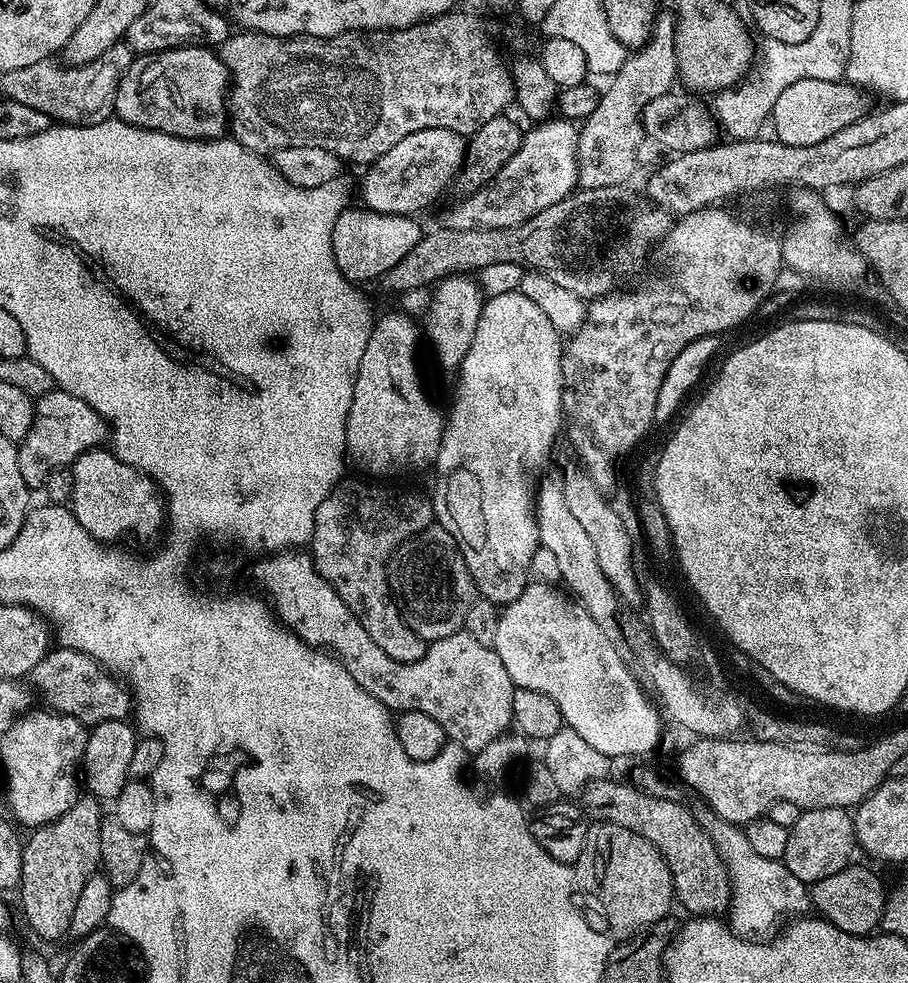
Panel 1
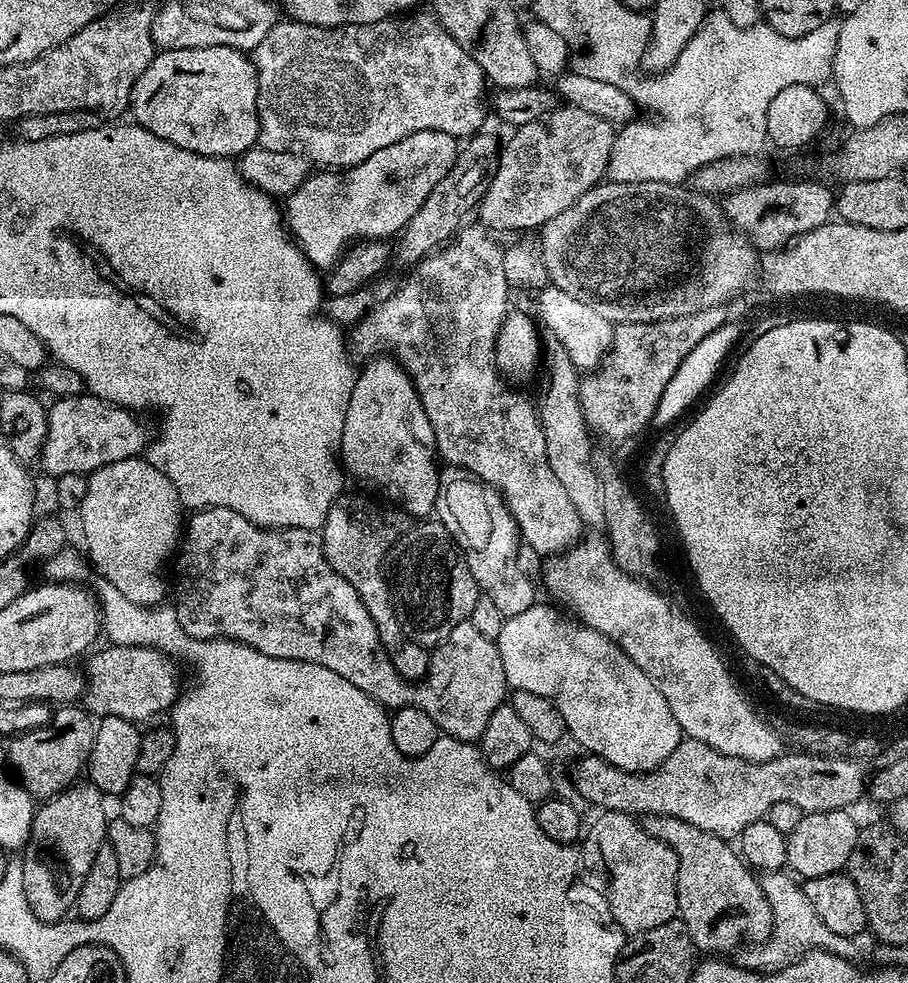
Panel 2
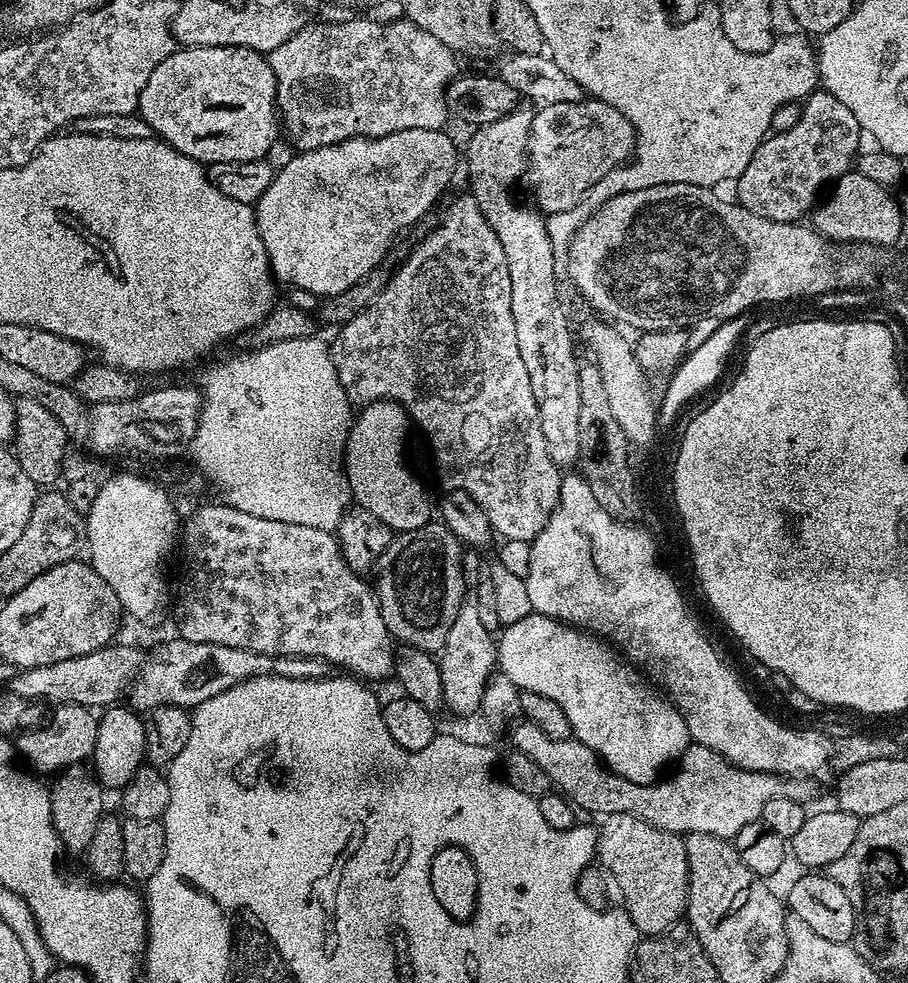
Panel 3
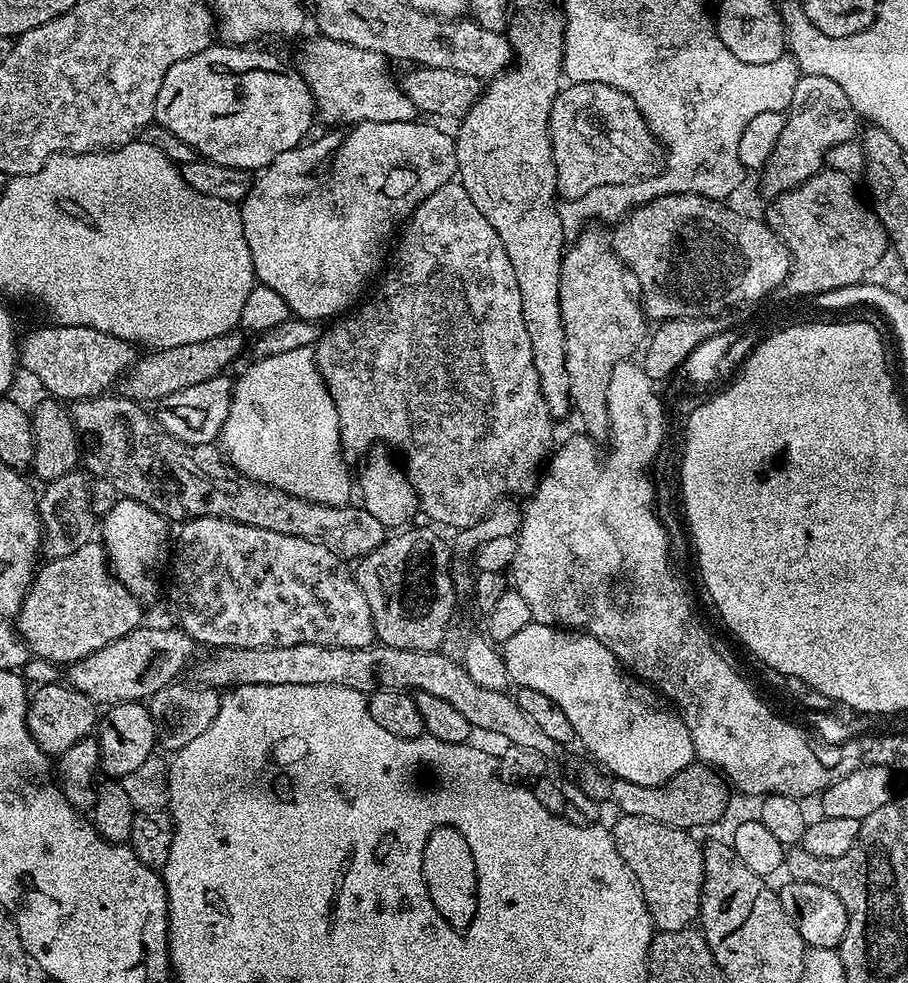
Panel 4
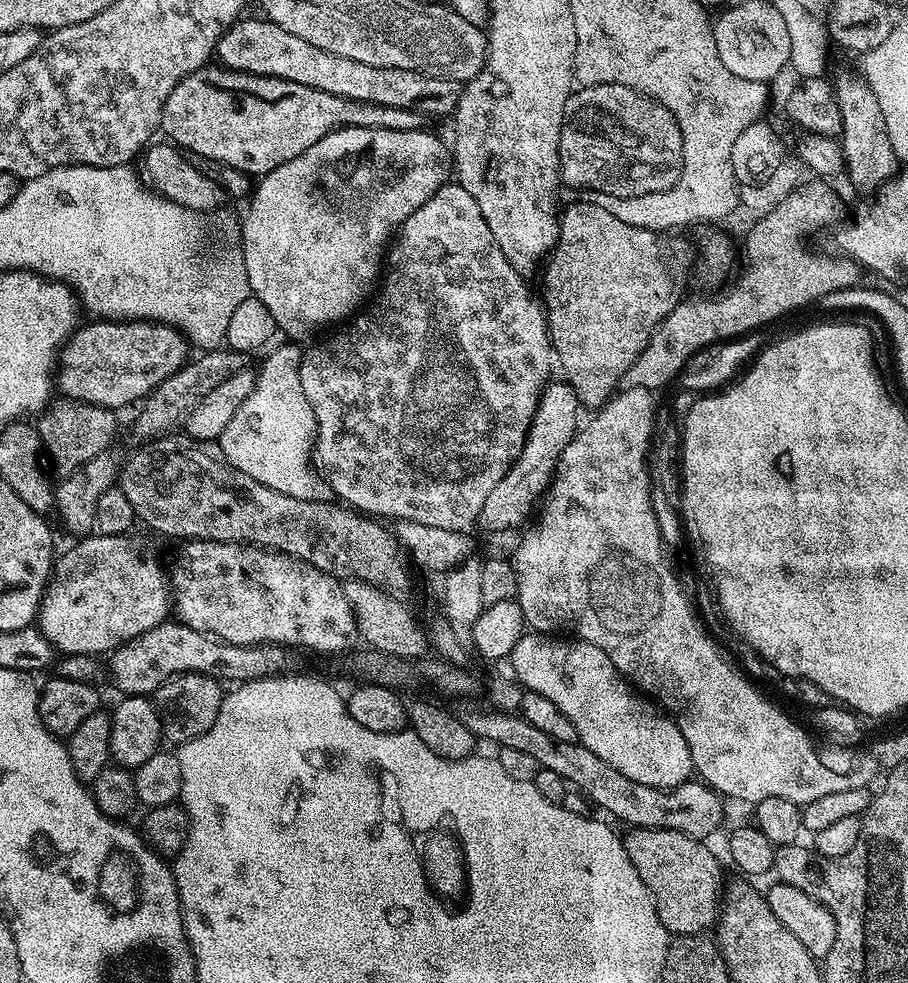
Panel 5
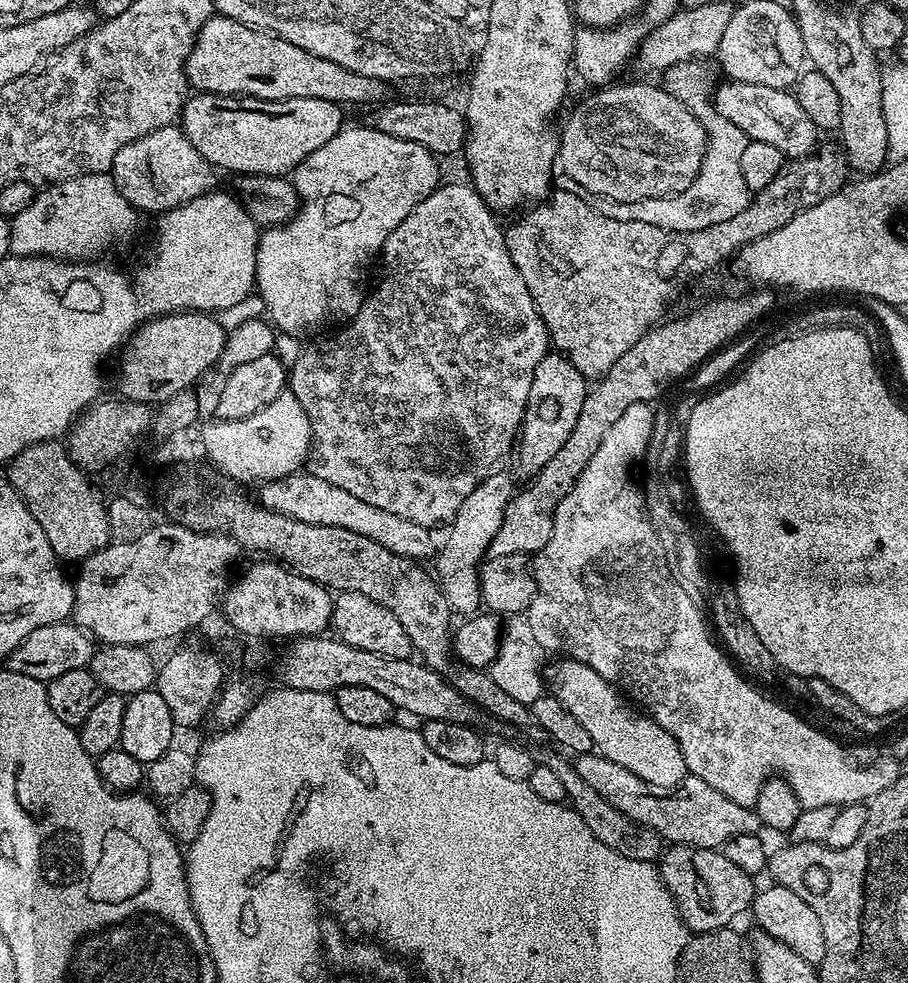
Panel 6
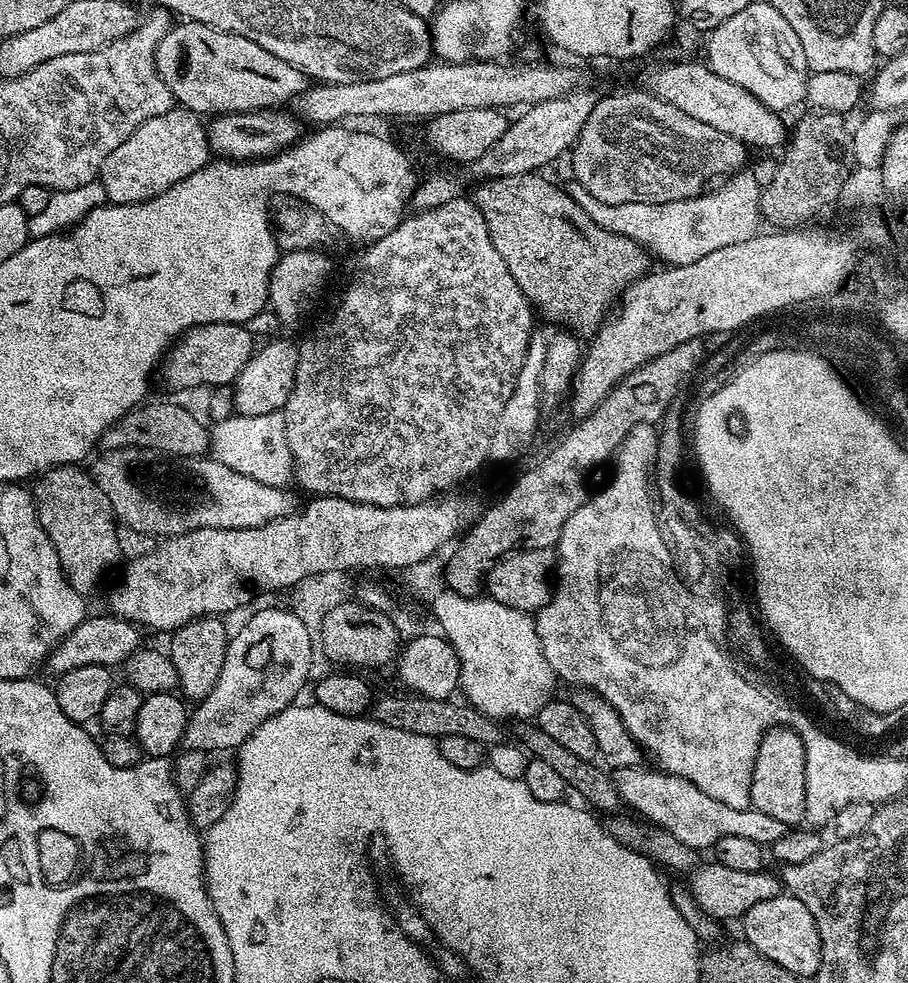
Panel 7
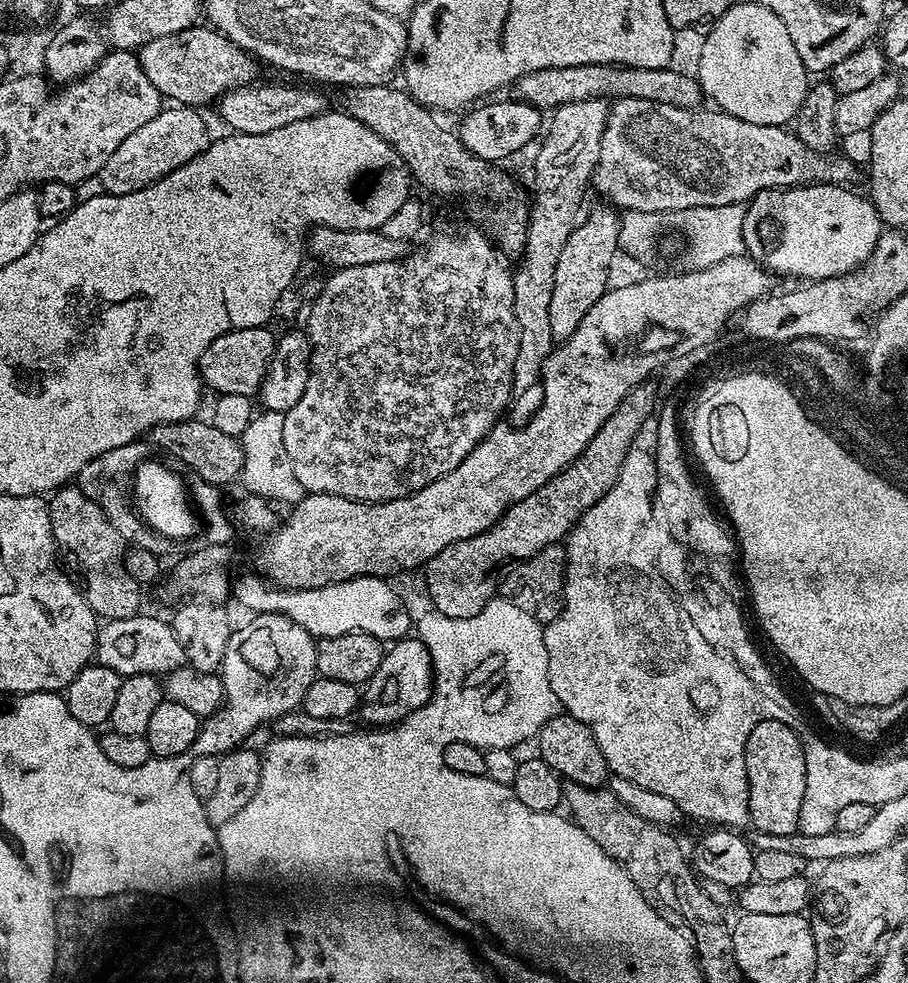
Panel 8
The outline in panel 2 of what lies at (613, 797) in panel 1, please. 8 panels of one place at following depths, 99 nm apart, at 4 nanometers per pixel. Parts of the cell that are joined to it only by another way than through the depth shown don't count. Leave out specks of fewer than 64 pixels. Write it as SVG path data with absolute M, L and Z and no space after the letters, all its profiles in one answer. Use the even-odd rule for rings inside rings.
M666 814L643 817L642 823L646 834L654 834L658 842L666 842L678 854L676 911L701 953L732 954L728 952L734 951L743 940L749 940L752 946L767 941L773 926L770 902L766 902L757 873L744 863L729 841Z

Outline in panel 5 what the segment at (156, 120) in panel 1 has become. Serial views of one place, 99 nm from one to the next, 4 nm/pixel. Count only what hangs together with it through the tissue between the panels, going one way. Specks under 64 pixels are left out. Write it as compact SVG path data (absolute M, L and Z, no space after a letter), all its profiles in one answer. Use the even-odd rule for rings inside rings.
M205 66L184 76L170 90L170 98L164 103L160 119L162 132L173 145L210 158L214 162L226 163L236 170L248 173L252 178L261 178L275 167L303 154L319 139L340 128L385 128L409 132L420 128L422 116L413 109L398 109L397 106L367 104L366 101L336 97L298 82L278 77L255 76L254 73L236 72L223 66Z

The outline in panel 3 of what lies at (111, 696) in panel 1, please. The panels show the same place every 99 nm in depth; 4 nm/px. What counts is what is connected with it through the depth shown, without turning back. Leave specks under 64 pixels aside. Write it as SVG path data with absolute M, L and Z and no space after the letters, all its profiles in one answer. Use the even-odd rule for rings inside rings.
M173 638L166 641L161 648L154 649L152 657L149 660L147 657L141 663L140 670L126 693L126 700L141 714L158 706L191 710L211 696L222 694L222 690L230 690L250 678L274 675L295 680L320 680L329 675L329 672L328 661L313 656L267 656L254 654L254 650L238 650L234 646Z

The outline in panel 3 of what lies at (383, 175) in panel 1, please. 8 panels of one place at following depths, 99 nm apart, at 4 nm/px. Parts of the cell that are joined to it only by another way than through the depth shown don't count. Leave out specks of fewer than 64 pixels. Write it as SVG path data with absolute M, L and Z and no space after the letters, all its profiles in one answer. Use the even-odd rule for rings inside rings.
M435 128L434 130L402 130L398 134L390 134L373 140L347 140L341 144L331 144L325 148L315 148L309 152L292 154L288 162L275 171L271 184L257 200L254 211L256 214L256 228L263 240L263 246L267 251L268 261L272 267L273 275L281 282L288 282L291 287L304 289L321 298L336 296L343 290L348 290L355 282L383 263L385 256L391 251L394 238L403 228L411 226L415 220L420 220L436 204L436 199L448 188L452 175L456 172L456 144L447 136L447 131Z

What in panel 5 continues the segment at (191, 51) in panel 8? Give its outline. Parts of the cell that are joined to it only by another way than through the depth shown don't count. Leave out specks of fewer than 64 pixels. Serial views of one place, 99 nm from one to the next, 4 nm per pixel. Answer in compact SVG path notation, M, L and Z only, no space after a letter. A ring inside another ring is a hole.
M243 17L225 29L216 44L215 55L219 63L236 72L254 73L255 76L278 77L286 81L298 82L299 85L310 86L336 97L346 97L348 100L366 101L367 104L397 106L398 109L413 109L421 116L451 115L460 100L462 86L454 79L444 79L441 76L422 74L420 71L399 69L398 67L369 66L352 58L339 57L330 51L321 50L311 45L288 30L283 30L277 23L272 23L263 17Z

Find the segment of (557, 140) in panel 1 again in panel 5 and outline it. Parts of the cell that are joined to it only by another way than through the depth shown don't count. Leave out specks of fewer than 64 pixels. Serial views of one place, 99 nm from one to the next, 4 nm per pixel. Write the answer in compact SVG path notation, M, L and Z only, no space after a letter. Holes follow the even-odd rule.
M589 84L573 91L564 107L560 167L565 185L618 198L670 190L684 161L682 130L666 106L630 86Z

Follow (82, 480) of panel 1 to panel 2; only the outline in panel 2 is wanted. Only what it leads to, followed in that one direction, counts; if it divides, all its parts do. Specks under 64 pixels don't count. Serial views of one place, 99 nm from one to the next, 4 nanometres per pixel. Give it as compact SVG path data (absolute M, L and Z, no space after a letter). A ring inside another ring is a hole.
M131 456L122 462L110 462L98 470L94 470L88 476L86 486L86 498L82 498L82 506L78 510L80 516L80 528L84 531L84 544L88 547L87 559L91 567L100 571L103 579L109 580L130 602L140 604L144 608L160 606L165 603L164 584L160 581L160 567L173 559L178 545L182 539L182 505L180 495L155 466L140 456Z

